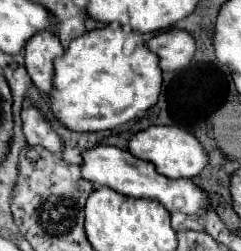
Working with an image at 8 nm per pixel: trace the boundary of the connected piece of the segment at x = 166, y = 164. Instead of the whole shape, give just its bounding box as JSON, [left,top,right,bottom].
[127,125,209,179]

